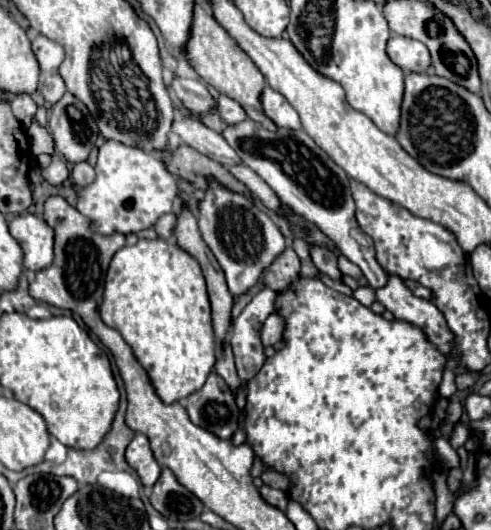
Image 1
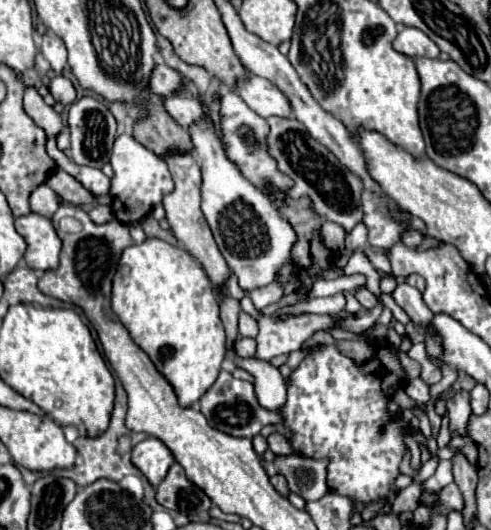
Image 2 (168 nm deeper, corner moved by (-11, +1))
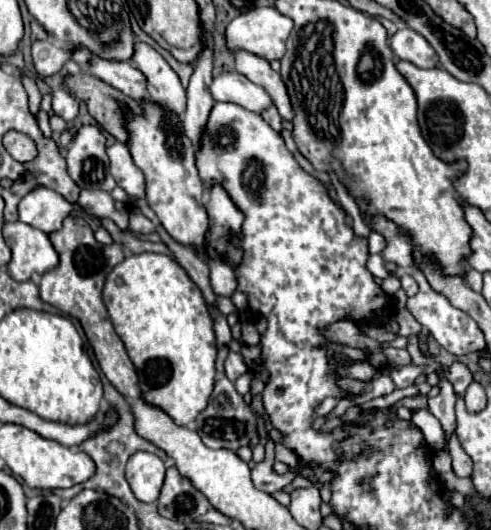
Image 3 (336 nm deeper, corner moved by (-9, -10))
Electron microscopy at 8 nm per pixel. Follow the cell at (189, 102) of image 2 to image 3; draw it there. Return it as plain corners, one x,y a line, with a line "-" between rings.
135,38
131,62
145,74
147,96
153,102
163,104
177,114
185,110
185,88
181,86
181,80
175,70
155,48

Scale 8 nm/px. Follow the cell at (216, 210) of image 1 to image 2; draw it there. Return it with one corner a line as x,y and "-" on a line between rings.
197,123
189,129
189,133
195,145
193,153
197,155
203,173
201,209
219,251
231,267
231,273
239,279
239,287
243,291
251,293
253,289
269,285
279,269
291,259
291,249
297,241
295,229
291,229
289,221
279,215
279,209
271,203
271,199
259,187
251,185
251,181
247,181
243,173
239,173
239,169
227,159
211,123

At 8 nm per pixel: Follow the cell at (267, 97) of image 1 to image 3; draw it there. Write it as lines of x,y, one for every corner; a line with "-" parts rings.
221,72
217,78
213,78
209,92
217,102
233,102
259,114
273,104
265,88
253,84
239,72

